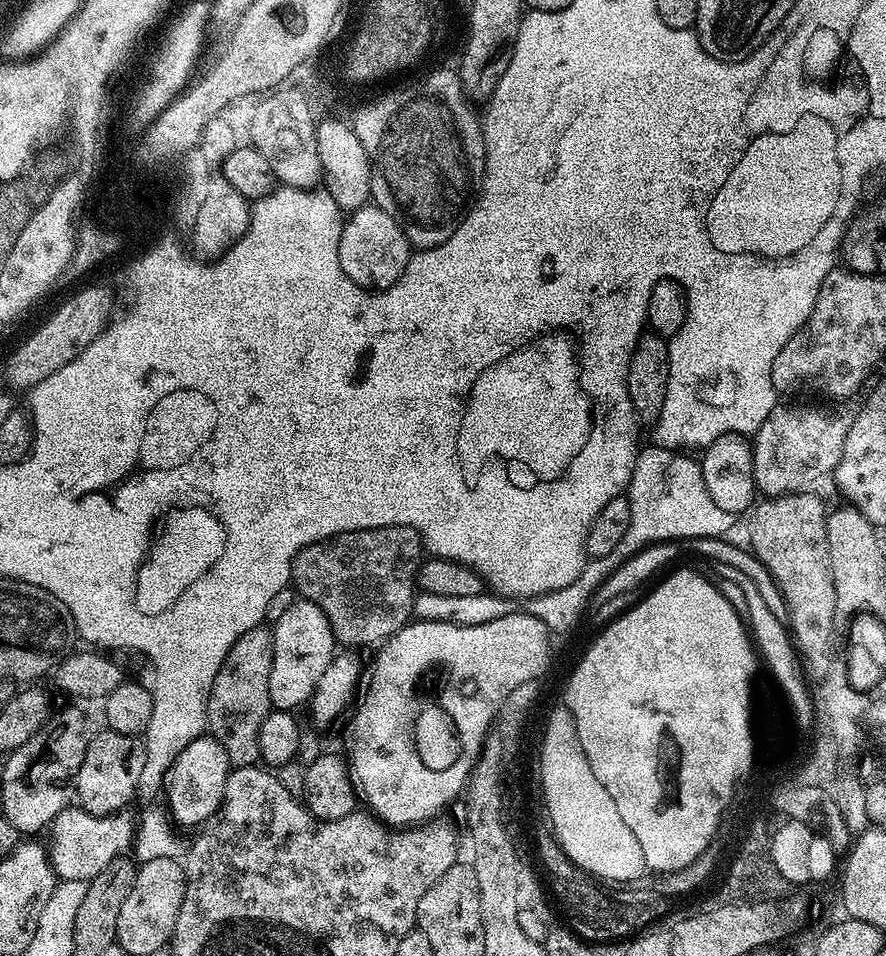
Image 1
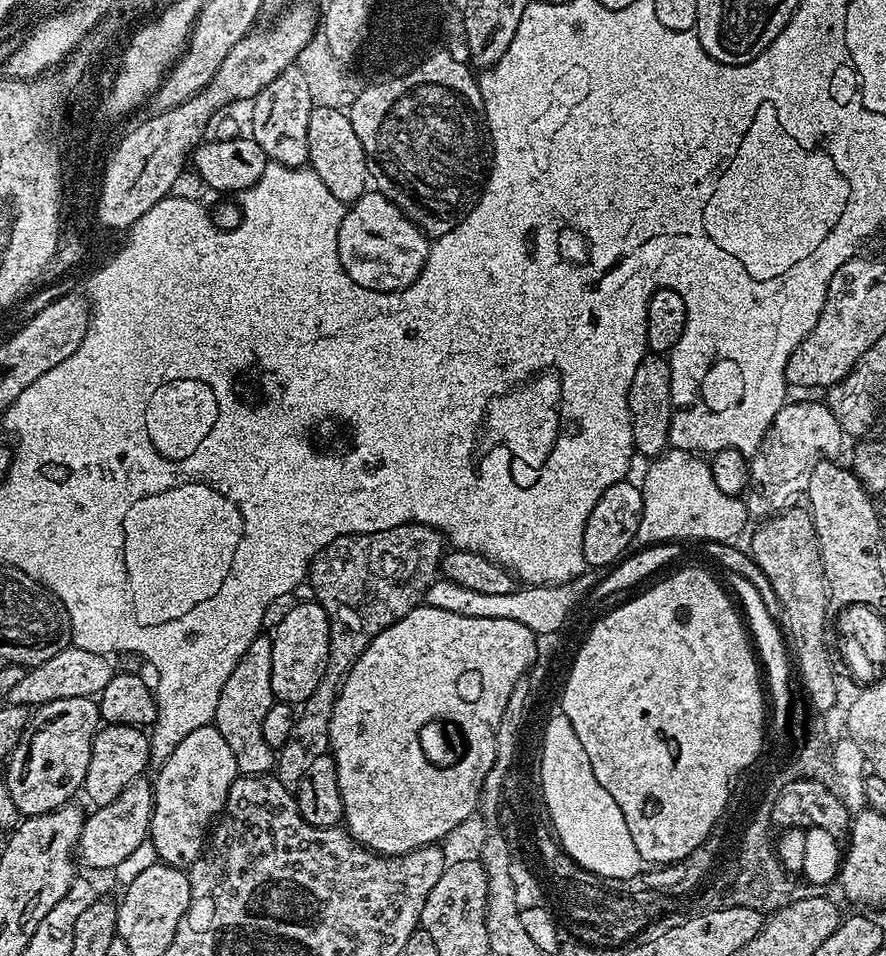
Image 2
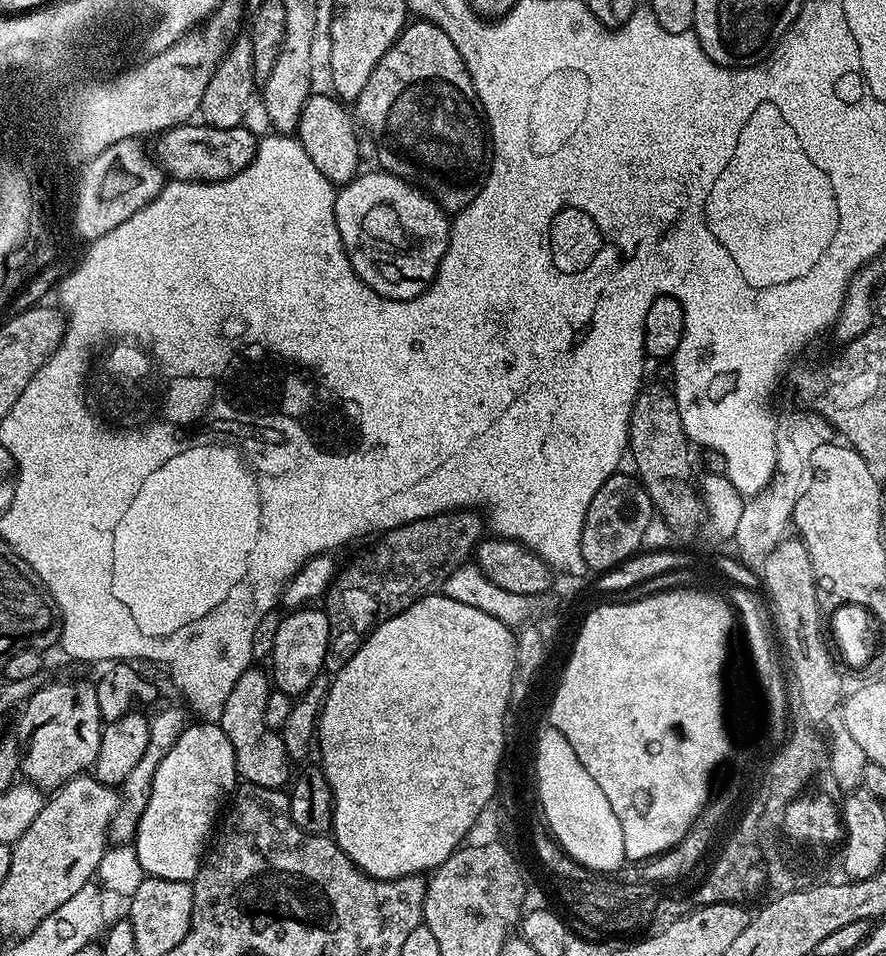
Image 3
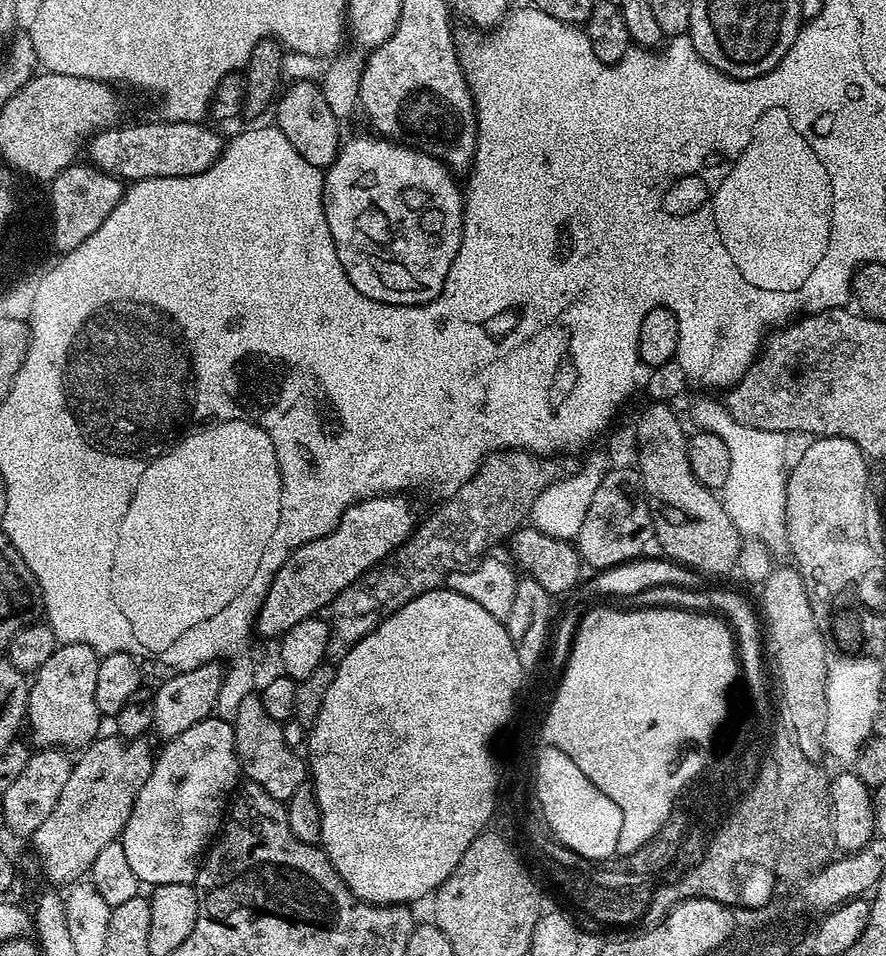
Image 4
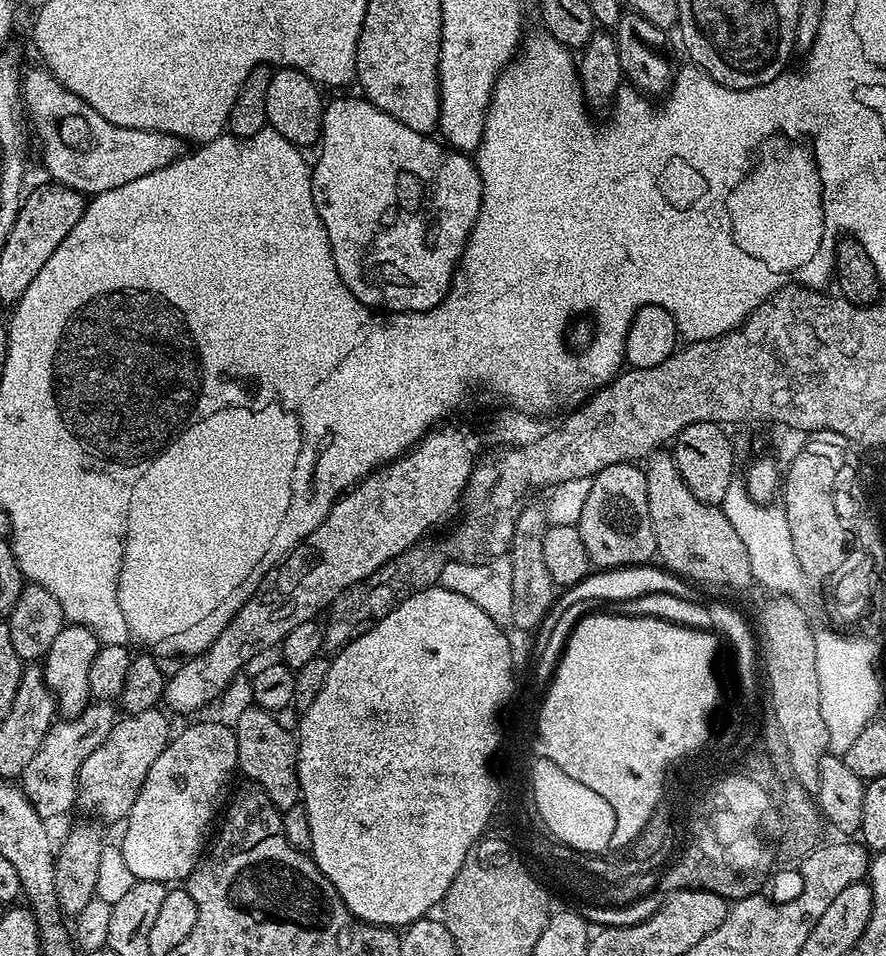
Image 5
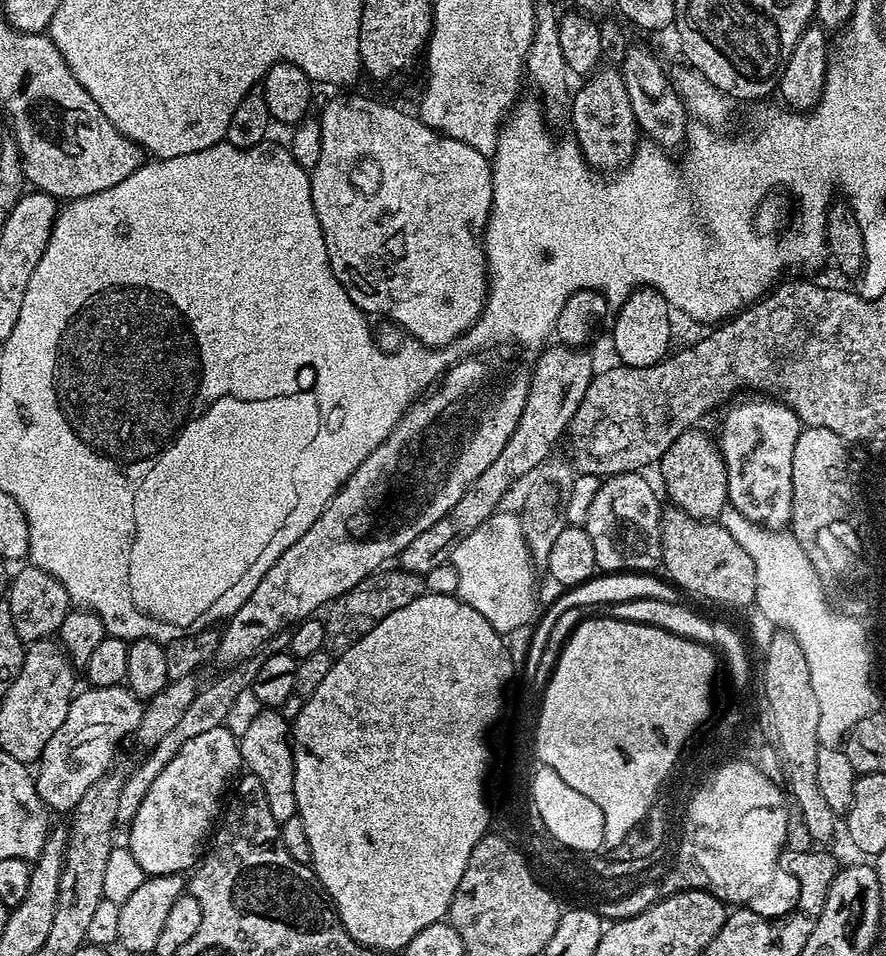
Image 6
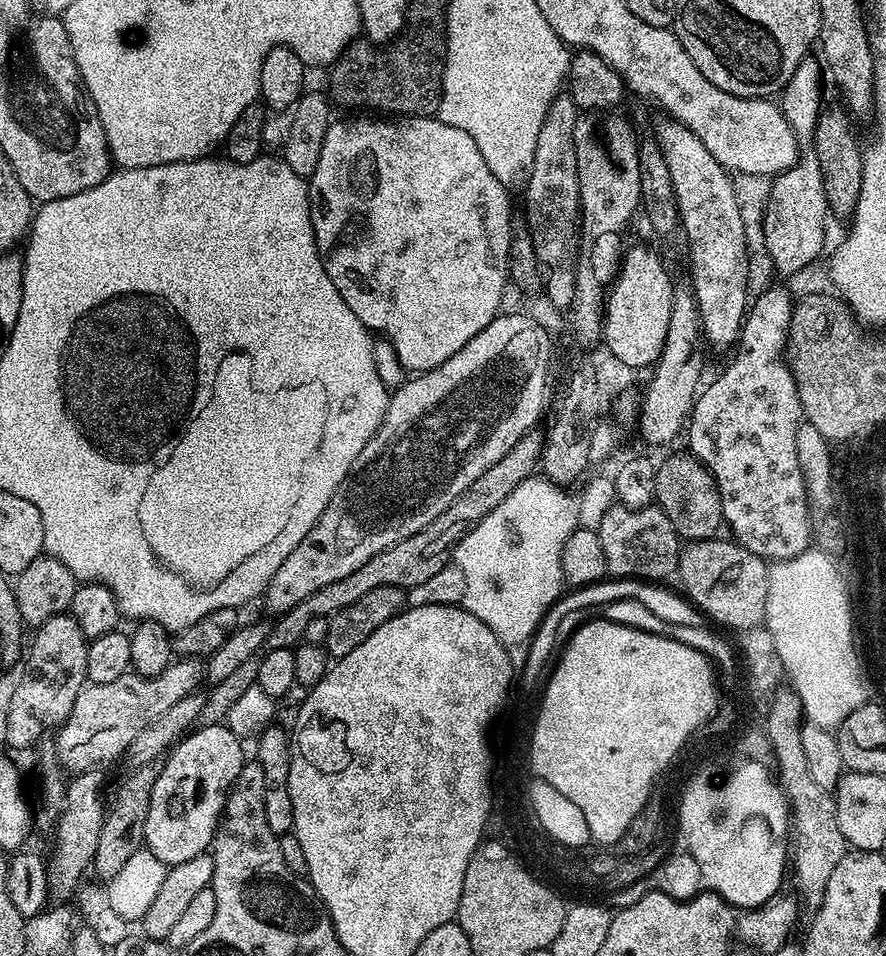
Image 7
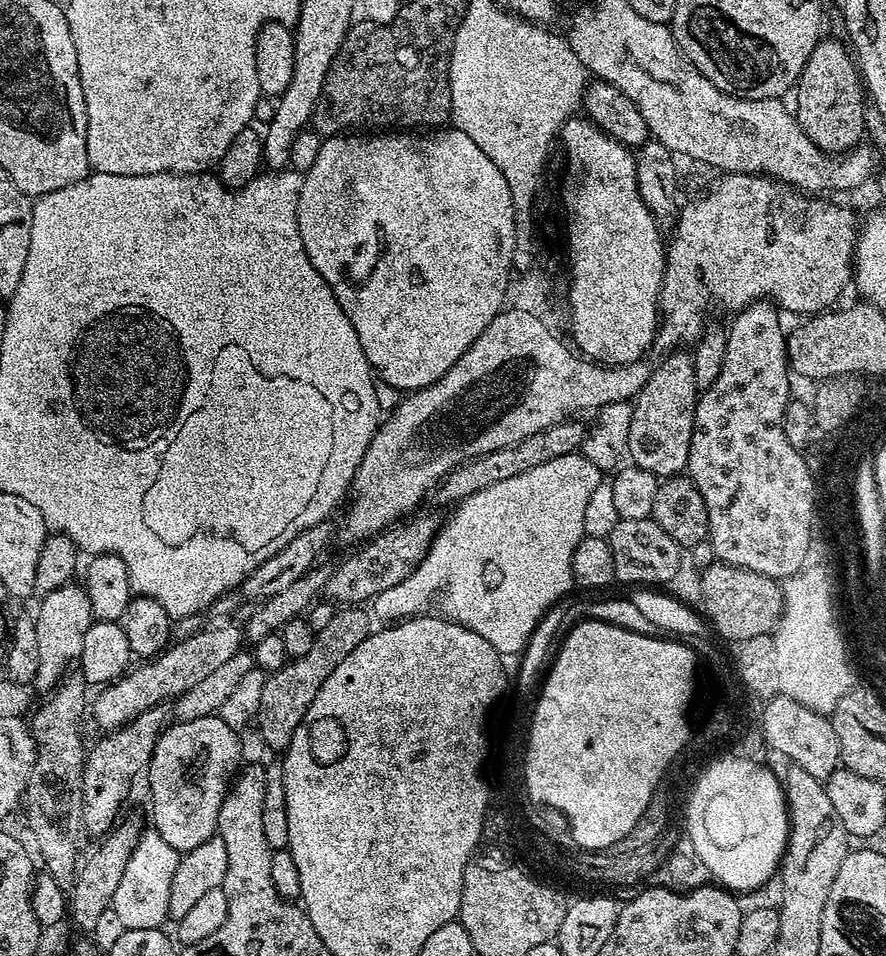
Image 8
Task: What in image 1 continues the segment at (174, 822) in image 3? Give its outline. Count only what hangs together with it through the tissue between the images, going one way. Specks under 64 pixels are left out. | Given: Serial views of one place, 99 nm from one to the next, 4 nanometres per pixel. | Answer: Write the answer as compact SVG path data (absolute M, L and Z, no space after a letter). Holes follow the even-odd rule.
M211 736L200 737L186 746L172 764L166 781L166 802L171 817L182 826L205 823L220 808L229 771L228 755Z

